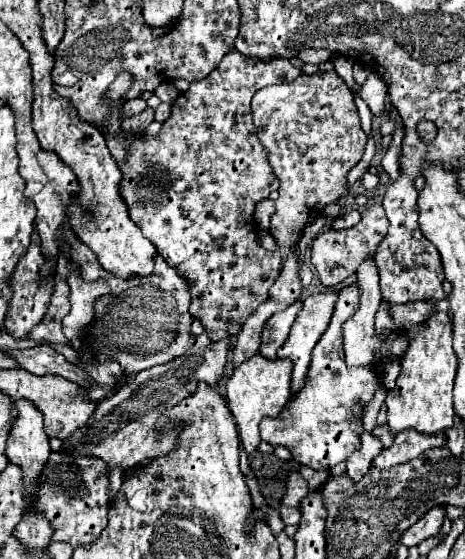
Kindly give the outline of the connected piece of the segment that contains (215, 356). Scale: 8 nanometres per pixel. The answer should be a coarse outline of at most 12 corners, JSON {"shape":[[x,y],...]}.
{"shape":[[229,339],[129,377],[61,451],[123,471],[169,453],[159,413],[217,385]]}

